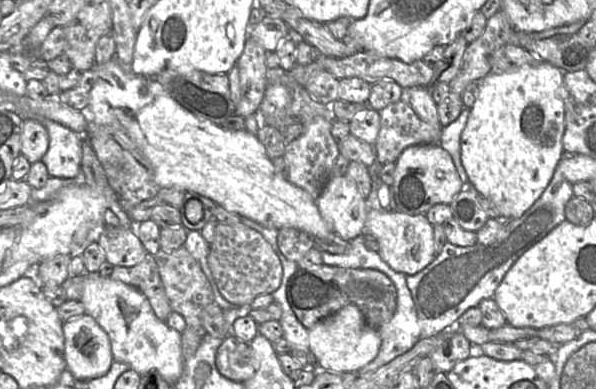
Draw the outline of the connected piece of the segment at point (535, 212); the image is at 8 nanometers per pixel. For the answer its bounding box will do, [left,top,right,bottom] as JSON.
[406,165,574,338]

